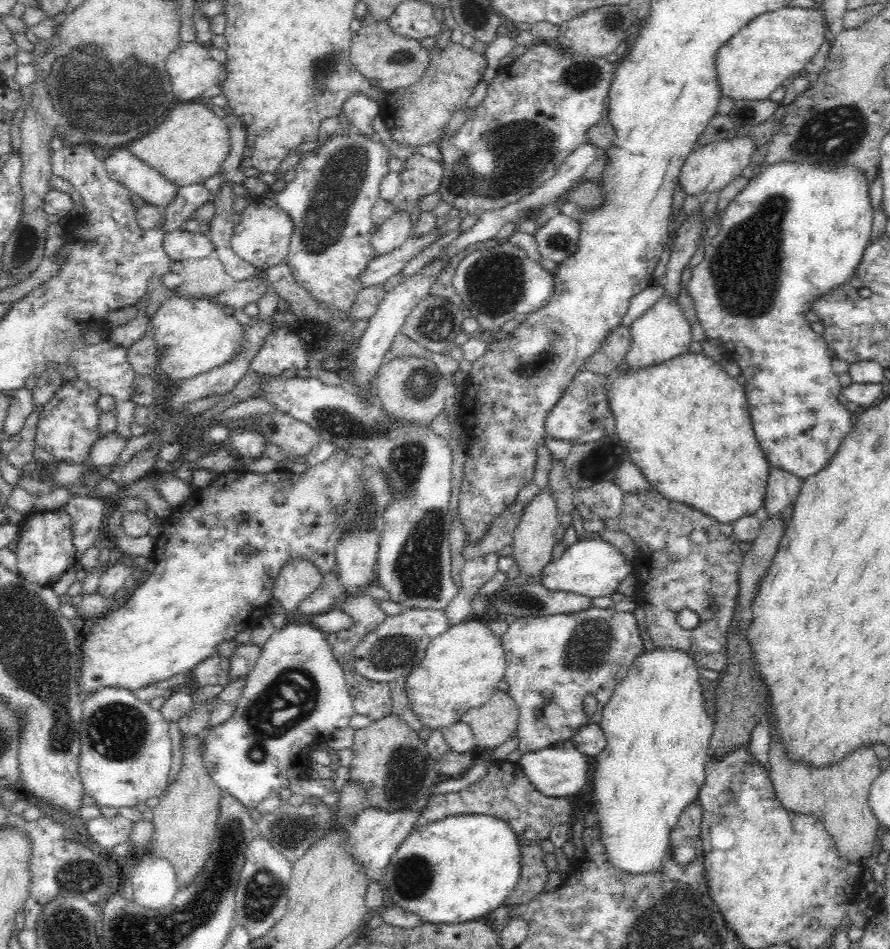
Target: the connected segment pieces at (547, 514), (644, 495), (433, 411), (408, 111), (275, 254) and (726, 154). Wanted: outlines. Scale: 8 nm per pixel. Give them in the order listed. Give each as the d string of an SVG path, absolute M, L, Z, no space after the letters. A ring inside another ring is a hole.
M546 488L536 493L533 498L525 504L524 512L520 516L520 522L514 528L513 541L513 560L518 562L520 572L533 576L537 582L541 582L538 574L542 568L552 560L552 548L556 546L554 534L560 522L558 521L557 502L554 495Z
M648 489L647 491L638 491L637 493L628 492L623 496L623 507L620 511L619 518L617 520L617 528L626 532L632 540L636 543L637 551L634 556L634 566L633 572L636 577L636 586L638 587L638 596L642 600L638 600L639 606L645 609L647 625L648 625L648 635L652 638L652 642L656 647L667 648L672 647L672 649L682 649L694 657L694 661L697 661L697 666L699 668L708 668L710 670L716 670L722 674L728 664L728 650L727 644L727 633L729 627L731 626L731 621L734 615L734 602L736 602L736 594L738 594L738 572L740 566L743 563L743 556L745 547L741 541L736 538L733 531L733 524L726 523L722 524L718 522L715 518L704 514L701 510L696 510L683 502L676 502L675 500L668 500L665 496L662 496L660 492L656 489ZM684 608L690 608L694 610L698 617L700 617L700 623L696 628L692 630L683 629L680 624L678 624L677 616L678 612Z
M397 356L383 363L377 374L377 398L384 410L396 421L408 421L414 425L430 425L436 414L442 412L448 383L438 371L432 359L423 356Z
M451 42L442 51L437 47L429 48L429 55L430 64L422 78L410 86L386 94L379 107L379 116L390 130L396 145L407 144L416 150L424 144L436 143L444 136L454 112L460 110L468 102L468 98L474 92L476 84L482 79L486 68L485 55L474 53L472 49L461 44Z
M268 197L264 202L252 200L241 216L241 222L233 226L233 234L230 238L232 251L257 269L267 269L274 264L285 262L293 232L290 216L278 207L271 197Z
M738 132L735 138L724 138L708 142L706 145L695 145L682 166L679 183L684 192L692 194L692 196L723 189L729 182L743 174L756 150L754 139L748 137L744 132Z

